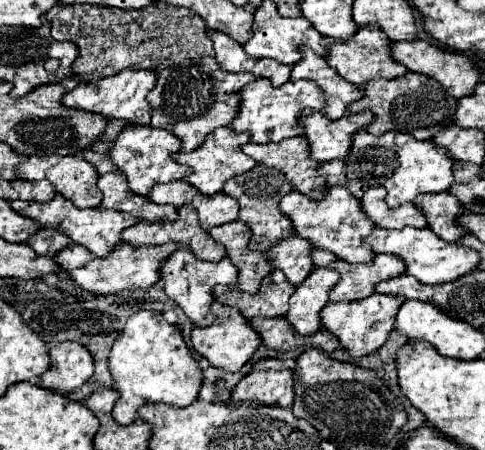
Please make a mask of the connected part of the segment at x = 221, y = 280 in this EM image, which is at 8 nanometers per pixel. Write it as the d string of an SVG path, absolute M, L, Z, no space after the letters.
M179 249L161 271L161 283L167 291L167 295L185 311L185 315L199 327L207 327L215 321L215 315L209 311L209 305L213 303L213 289L215 285L237 285L237 273L239 269L229 261L223 259L219 263L197 259L189 249Z

